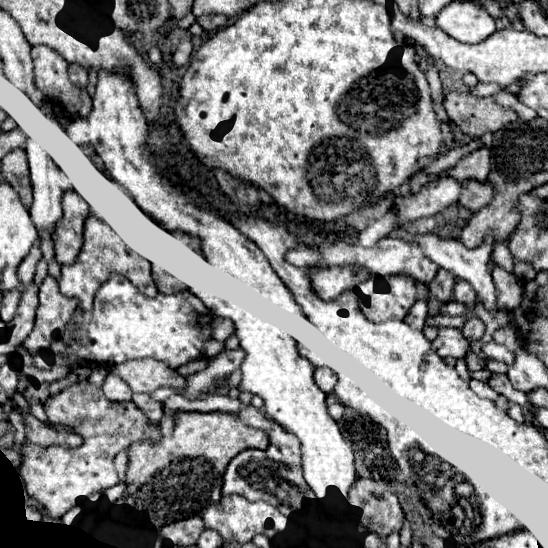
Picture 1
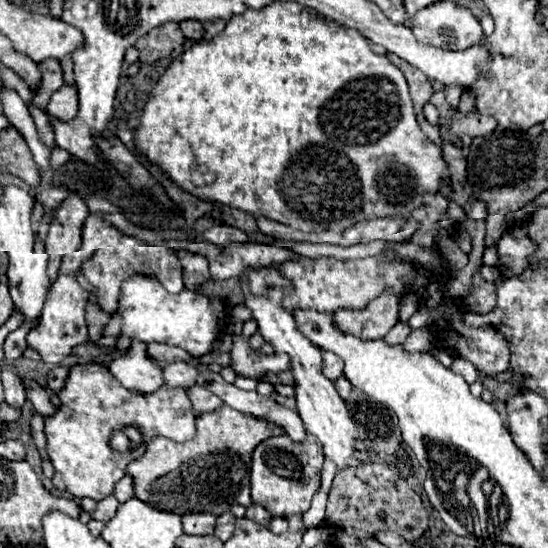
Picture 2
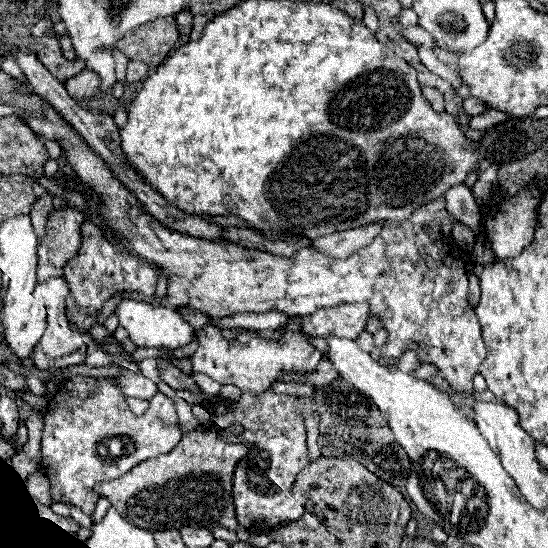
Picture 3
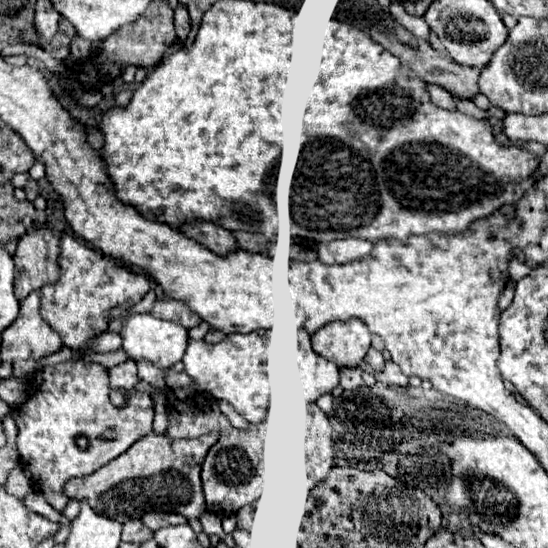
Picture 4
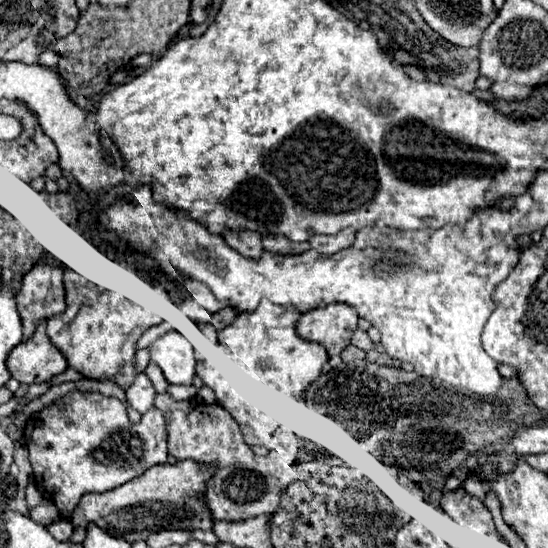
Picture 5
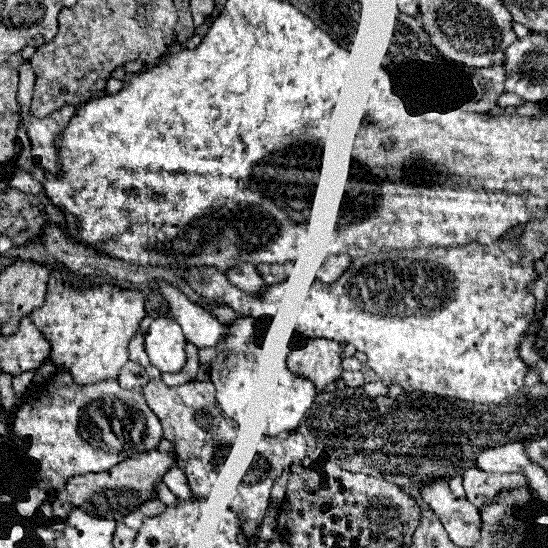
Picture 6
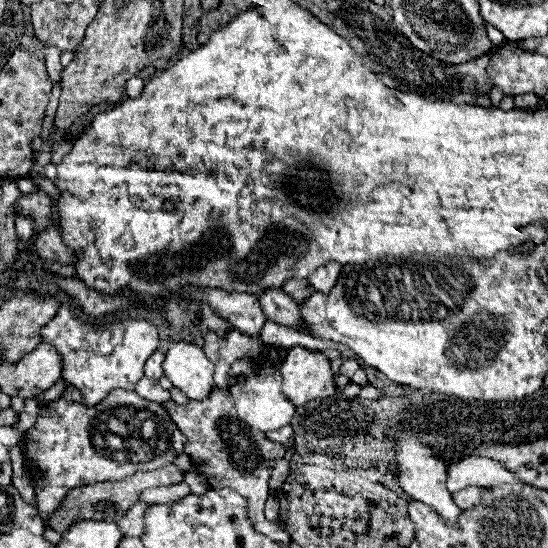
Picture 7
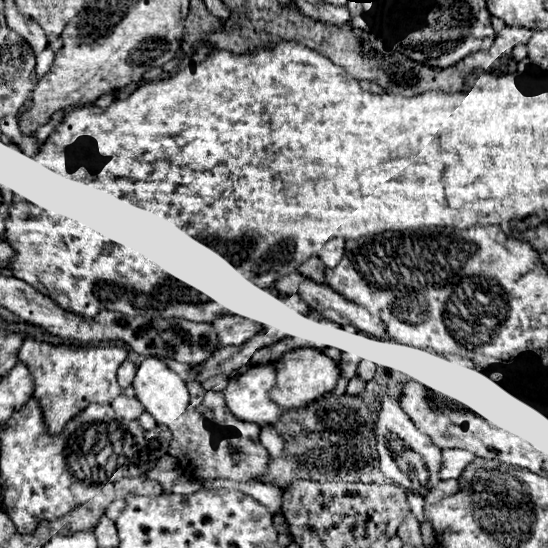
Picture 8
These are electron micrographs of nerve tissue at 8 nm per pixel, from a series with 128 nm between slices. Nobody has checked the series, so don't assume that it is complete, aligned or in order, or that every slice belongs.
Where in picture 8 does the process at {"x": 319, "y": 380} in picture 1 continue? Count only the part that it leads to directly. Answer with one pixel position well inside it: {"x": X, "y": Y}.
{"x": 246, "y": 392}

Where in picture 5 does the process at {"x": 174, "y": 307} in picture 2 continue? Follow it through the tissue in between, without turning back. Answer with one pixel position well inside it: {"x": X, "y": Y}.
{"x": 174, "y": 352}

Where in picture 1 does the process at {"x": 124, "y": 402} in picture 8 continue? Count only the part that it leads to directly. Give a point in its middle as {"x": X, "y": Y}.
{"x": 116, "y": 390}

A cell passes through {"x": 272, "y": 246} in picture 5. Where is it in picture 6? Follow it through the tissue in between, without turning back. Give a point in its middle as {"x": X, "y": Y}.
{"x": 271, "y": 275}

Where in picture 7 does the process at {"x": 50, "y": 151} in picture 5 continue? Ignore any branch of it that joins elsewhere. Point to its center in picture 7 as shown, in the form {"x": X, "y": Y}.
{"x": 11, "y": 106}

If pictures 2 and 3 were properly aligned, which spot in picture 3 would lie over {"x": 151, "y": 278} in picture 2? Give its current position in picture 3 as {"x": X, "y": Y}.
{"x": 131, "y": 276}

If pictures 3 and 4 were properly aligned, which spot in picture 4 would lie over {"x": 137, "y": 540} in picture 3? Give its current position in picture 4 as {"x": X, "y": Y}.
{"x": 116, "y": 530}

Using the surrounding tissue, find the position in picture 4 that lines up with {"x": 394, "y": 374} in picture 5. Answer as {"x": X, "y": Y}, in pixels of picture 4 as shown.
{"x": 403, "y": 396}

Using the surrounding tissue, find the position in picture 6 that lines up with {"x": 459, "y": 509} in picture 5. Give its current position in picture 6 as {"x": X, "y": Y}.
{"x": 459, "y": 525}

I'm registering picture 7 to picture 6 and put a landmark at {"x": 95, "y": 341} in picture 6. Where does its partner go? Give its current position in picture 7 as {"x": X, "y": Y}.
{"x": 114, "y": 357}

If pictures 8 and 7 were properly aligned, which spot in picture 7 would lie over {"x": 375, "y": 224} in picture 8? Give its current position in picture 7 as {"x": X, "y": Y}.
{"x": 371, "y": 252}

